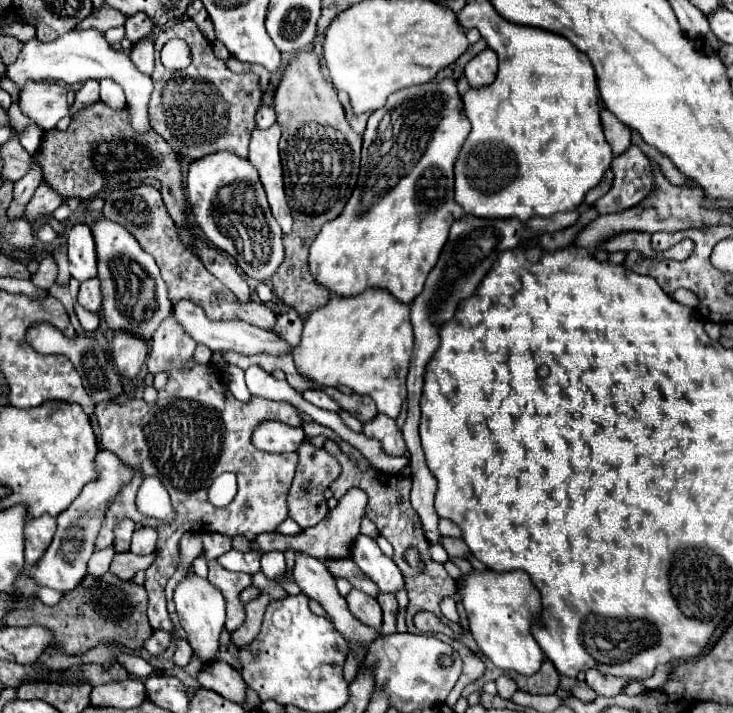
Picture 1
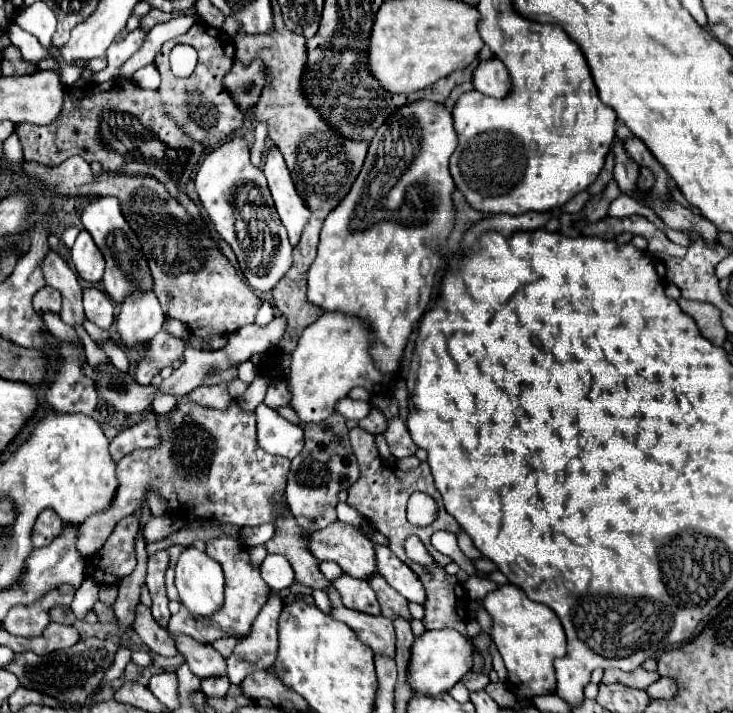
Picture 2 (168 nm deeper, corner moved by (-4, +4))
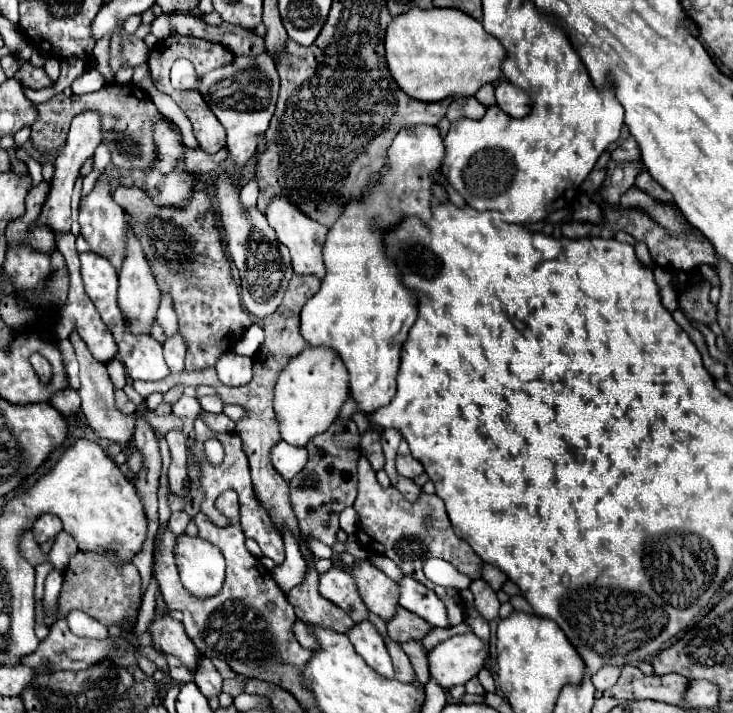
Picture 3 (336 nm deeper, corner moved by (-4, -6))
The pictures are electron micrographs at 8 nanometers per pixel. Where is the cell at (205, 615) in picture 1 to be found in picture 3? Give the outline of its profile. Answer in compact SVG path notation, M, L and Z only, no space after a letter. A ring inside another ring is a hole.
M183 533L177 537L173 553L181 583L195 599L211 599L221 591L225 559L215 545Z

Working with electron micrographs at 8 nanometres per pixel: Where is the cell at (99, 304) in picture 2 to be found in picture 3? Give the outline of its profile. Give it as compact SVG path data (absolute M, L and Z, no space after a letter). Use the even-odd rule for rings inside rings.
M55 233L55 241L57 241L57 249L63 253L65 261L67 261L67 267L69 267L70 287L69 297L67 297L67 303L59 309L59 319L55 323L53 335L59 340L69 338L71 329L77 329L79 335L83 337L83 341L87 343L89 351L93 353L93 357L101 363L107 363L115 357L117 353L117 343L111 335L111 331L105 327L101 315L97 313L97 309L93 307L93 301L89 299L89 295L85 293L85 288L80 272L80 260L79 253L75 249L75 235L73 233Z

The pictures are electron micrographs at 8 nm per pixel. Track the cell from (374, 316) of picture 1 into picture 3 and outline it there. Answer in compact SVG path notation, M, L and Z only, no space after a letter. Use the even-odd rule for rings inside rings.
M305 347L289 361L275 387L275 413L281 423L281 439L305 447L311 437L329 429L347 399L349 371L345 371L345 363L337 359L337 353L329 351L329 347Z

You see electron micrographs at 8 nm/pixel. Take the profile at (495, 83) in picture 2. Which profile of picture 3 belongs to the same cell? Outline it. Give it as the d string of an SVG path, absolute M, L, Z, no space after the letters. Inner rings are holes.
M501 81L495 87L495 99L497 99L497 107L511 117L525 117L531 109L529 95L509 81Z

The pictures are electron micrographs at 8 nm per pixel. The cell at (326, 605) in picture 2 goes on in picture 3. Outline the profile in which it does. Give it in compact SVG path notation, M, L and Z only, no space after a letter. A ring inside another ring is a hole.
M369 621L355 623L355 627L347 631L347 637L357 649L357 653L367 661L369 667L373 667L381 677L387 677L387 679L395 677L391 657L385 649L385 641Z

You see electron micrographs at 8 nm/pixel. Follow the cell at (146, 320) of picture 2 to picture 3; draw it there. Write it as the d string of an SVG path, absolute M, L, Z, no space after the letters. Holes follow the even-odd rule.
M129 229L129 247L127 247L127 257L125 257L121 273L119 273L119 297L117 297L117 303L119 303L119 309L121 309L123 317L127 319L129 331L133 335L149 335L151 333L153 321L157 317L159 299L161 299L161 293L157 289L151 267L149 267L149 263L145 259L145 253L143 253L137 237Z

